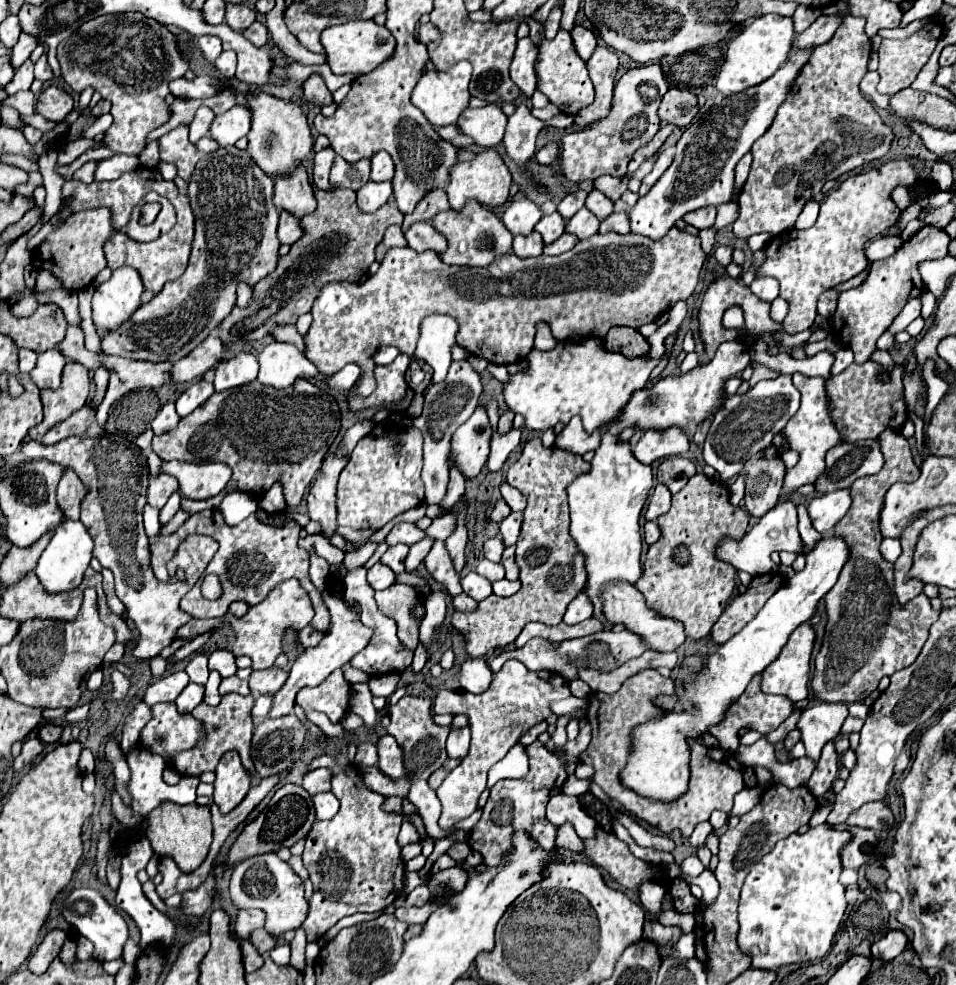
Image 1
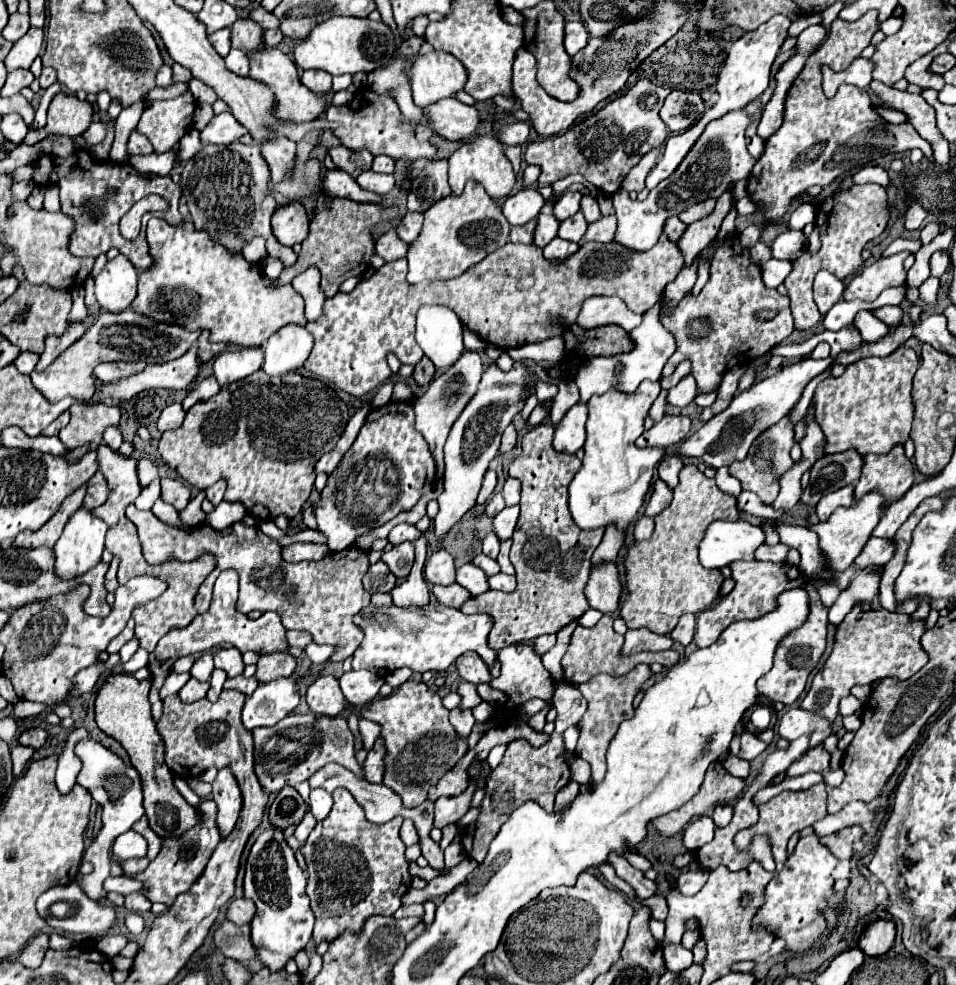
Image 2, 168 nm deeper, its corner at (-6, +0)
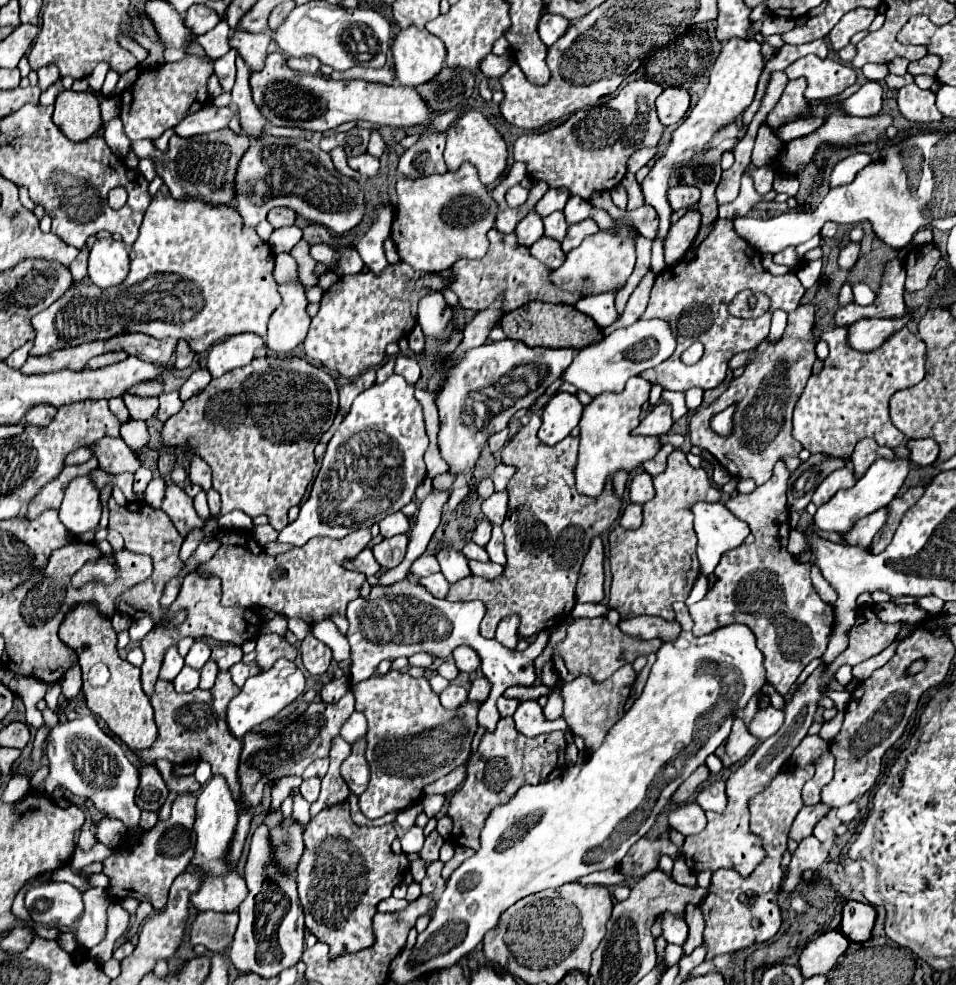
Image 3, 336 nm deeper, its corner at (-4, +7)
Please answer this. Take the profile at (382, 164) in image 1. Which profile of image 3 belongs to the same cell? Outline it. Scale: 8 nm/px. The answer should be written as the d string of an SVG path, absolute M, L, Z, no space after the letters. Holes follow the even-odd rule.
M372 130L372 134L370 134L370 142L368 142L368 154L372 154L372 156L380 158L380 156L382 156L382 152L384 152L384 148L386 148L386 142L382 140L380 132Z

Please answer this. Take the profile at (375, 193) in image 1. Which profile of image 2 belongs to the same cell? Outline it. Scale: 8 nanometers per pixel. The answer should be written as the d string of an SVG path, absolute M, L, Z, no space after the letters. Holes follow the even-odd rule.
M366 171L362 173L358 179L358 185L366 191L378 193L378 195L388 195L394 187L394 177L392 175L384 175L384 173L374 173L374 171Z

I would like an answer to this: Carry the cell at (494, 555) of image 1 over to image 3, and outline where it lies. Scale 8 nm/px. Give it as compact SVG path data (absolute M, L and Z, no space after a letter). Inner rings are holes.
M482 520L482 522L476 526L472 540L474 540L476 544L480 544L480 546L486 546L488 540L490 540L490 530L492 530L492 524L490 524L488 520Z

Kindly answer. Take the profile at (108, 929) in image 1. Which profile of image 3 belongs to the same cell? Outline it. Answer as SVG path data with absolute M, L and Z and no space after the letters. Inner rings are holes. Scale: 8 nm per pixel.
M44 882L26 890L26 908L36 924L68 928L84 910L82 894L66 882Z

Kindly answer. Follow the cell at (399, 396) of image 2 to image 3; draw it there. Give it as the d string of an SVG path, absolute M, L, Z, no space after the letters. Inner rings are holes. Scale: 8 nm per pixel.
M398 354L396 358L396 366L394 366L394 372L404 376L408 384L416 384L418 376L420 376L420 368L418 368L418 362L414 358L408 358L404 354Z

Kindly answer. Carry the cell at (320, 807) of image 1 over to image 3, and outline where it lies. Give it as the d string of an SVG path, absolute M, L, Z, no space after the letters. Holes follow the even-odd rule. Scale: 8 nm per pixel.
M310 778L310 780L304 780L302 786L300 786L300 794L308 800L308 802L314 802L320 794L320 778Z

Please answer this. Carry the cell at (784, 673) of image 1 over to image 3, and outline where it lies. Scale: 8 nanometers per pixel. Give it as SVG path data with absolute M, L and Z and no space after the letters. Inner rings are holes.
M778 462L774 466L774 474L772 478L762 484L756 486L752 490L752 494L736 494L726 502L726 508L730 512L734 512L740 520L744 520L750 526L750 532L754 534L754 544L750 546L738 546L732 552L726 552L720 558L720 564L714 570L716 582L712 588L708 588L706 596L696 602L694 606L690 606L690 614L694 618L694 634L702 636L702 634L710 634L722 626L730 626L730 624L746 624L754 636L756 636L756 646L760 648L760 652L764 654L764 668L766 668L766 680L782 694L786 696L796 678L800 676L800 672L814 660L820 658L826 650L828 644L828 636L832 632L832 624L834 624L834 608L826 602L820 600L820 596L816 594L812 580L810 580L810 564L802 564L798 560L794 560L794 556L786 550L788 544L788 508L786 508L786 488L788 488L788 478L790 478L790 470Z

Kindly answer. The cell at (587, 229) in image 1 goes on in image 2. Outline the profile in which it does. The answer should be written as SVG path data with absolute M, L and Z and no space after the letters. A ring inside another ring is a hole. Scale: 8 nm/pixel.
M578 211L576 215L572 215L570 219L564 219L560 223L558 237L580 243L582 241L582 235L586 235L586 227L588 227L588 223L586 223L586 219L582 219L582 213Z

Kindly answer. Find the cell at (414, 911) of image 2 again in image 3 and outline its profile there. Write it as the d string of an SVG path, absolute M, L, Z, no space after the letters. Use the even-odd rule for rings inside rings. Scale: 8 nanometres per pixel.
M388 898L388 900L382 900L378 904L378 912L398 912L398 910L404 910L406 908L406 900L398 900L398 898Z

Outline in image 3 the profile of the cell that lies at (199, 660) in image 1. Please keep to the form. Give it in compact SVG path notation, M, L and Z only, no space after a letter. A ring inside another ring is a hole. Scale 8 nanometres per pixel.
M196 640L196 642L192 644L192 648L190 648L190 652L186 654L186 664L188 664L190 668L194 668L194 670L200 670L200 668L206 664L208 658L210 658L210 648L208 648L204 642Z

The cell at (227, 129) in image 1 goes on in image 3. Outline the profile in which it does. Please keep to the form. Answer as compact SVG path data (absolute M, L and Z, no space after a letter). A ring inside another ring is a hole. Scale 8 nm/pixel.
M204 106L194 114L188 114L180 124L176 124L174 132L176 136L190 138L196 134L206 134L214 130L222 130L228 126L232 118L230 108L218 108L218 106Z

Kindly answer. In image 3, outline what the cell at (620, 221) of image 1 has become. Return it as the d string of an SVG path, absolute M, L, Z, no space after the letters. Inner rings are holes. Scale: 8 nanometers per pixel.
M588 218L588 220L584 220L584 222L578 222L578 224L572 224L572 226L568 228L568 232L566 232L564 242L562 242L564 252L570 252L570 248L576 248L586 236L596 234L596 232L598 232L598 224L596 224L592 218Z

